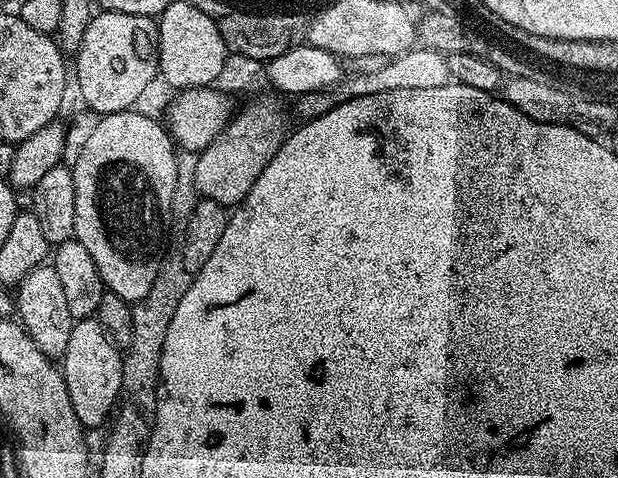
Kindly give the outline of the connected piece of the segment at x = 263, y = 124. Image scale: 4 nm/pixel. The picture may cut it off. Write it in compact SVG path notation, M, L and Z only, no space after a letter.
M252 100L244 109L237 111L229 122L206 146L197 158L194 173L199 195L225 206L238 206L250 194L250 186L258 182L258 174L266 170L270 158L278 154L284 144L284 112L272 100Z

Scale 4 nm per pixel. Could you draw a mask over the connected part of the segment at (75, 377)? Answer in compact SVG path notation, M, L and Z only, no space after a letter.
M94 318L73 323L70 342L66 342L62 357L62 371L70 402L74 406L74 414L78 414L78 422L85 429L92 430L99 424L109 423L120 399L123 365L121 349L113 344L100 323Z

